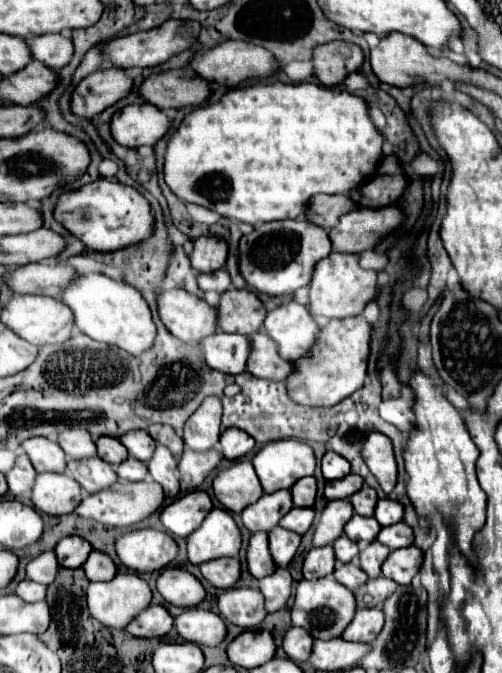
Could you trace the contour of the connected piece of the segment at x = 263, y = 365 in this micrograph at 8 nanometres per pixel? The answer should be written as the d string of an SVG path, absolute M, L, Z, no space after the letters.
M251 333L247 335L251 343L251 353L247 359L247 371L259 379L283 381L287 373L291 373L291 363L281 359L275 343L265 333Z

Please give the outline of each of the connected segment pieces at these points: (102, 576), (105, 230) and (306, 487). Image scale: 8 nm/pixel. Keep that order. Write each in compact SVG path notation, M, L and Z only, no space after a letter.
M91 551L83 563L83 569L89 581L111 581L117 573L115 563L101 551Z
M107 179L93 181L75 191L65 191L53 209L53 217L73 237L83 241L87 249L97 253L109 253L141 243L153 231L149 201L137 189Z
M303 477L291 487L291 497L295 507L313 507L317 493L317 483L315 477Z

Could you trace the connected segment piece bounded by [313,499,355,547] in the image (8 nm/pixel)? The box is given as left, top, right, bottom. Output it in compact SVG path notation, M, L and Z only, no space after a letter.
M339 499L339 501L329 501L327 507L321 513L321 519L315 527L313 533L313 547L323 547L323 545L331 545L331 541L335 541L341 533L343 533L343 525L353 517L355 513L351 513L351 503L349 499Z

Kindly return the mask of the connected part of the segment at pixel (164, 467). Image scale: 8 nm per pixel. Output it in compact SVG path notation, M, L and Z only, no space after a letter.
M157 445L151 461L147 463L147 469L151 479L163 487L165 497L175 499L175 495L179 493L179 479L177 479L177 461L171 455L171 451L163 445Z

